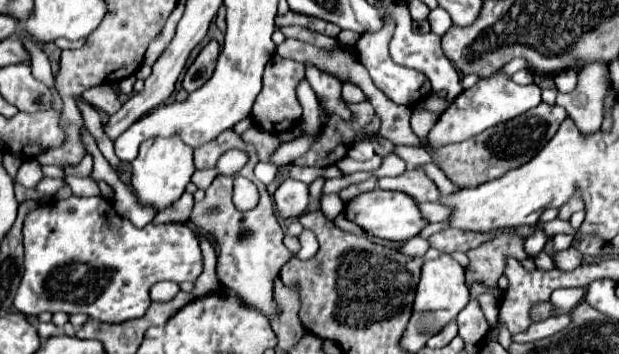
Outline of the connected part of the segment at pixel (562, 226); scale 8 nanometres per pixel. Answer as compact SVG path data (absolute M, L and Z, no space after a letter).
M554 219L554 221L546 221L546 223L542 223L540 225L542 227L542 231L546 233L546 237L550 237L550 235L556 235L556 233L568 233L568 235L572 235L572 237L576 237L576 229L568 223L568 221L562 221L562 219Z

